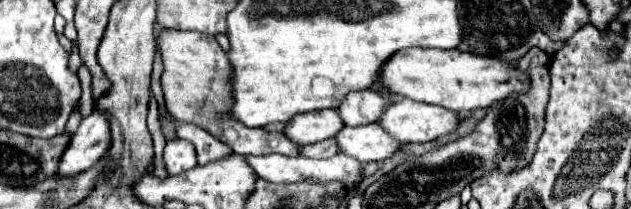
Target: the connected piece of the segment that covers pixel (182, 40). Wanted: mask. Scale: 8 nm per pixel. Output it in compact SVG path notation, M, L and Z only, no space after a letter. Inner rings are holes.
M162 29L156 37L156 45L164 63L164 73L160 77L164 101L168 113L182 121L202 127L212 133L216 139L232 147L238 155L266 155L266 153L284 153L298 155L298 145L286 139L284 133L268 133L264 129L250 129L234 119L222 119L226 109L230 107L230 75L232 67L228 63L226 53L216 43L212 35L198 31L178 31L178 29Z

